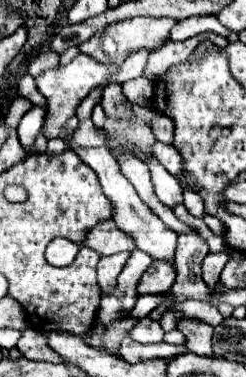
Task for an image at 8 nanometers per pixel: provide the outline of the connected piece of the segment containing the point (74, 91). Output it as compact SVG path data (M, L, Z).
M79 53L69 65L53 67L53 69L41 73L39 77L35 77L39 91L47 99L47 115L45 115L41 133L47 139L65 139L67 121L69 121L69 117L75 115L77 105L85 99L85 95L89 95L89 89L93 89L93 85L101 85L101 81L105 81L105 77L109 77L109 73L113 73L113 69L117 69L117 67L115 65L101 65L99 61L93 61L93 57Z

